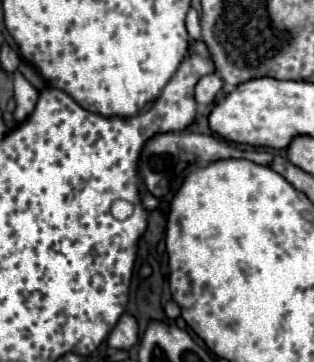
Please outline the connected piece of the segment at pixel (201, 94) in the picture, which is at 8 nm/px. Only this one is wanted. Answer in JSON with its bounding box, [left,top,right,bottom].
[194,73,224,105]

